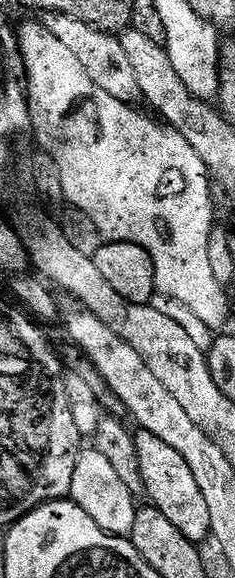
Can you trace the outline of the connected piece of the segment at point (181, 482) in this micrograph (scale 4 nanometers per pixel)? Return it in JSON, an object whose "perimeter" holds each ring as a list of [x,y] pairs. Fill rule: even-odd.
{"perimeter":[[[144,429],[138,430],[138,432],[136,432],[135,438],[137,440],[139,459],[142,462],[142,478],[144,484],[146,486],[149,485],[150,493],[157,498],[155,500],[156,506],[169,515],[173,522],[177,524],[180,530],[185,533],[185,536],[192,540],[193,543],[198,545],[204,544],[204,539],[209,539],[212,532],[211,508],[208,504],[206,488],[203,486],[194,464],[190,460],[185,459],[179,449],[175,449],[167,441],[160,439],[158,435],[152,435]]]}

